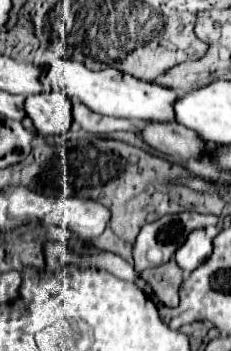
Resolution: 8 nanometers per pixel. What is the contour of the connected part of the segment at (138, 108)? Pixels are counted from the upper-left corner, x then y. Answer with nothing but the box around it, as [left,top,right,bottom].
[39,59,177,121]

